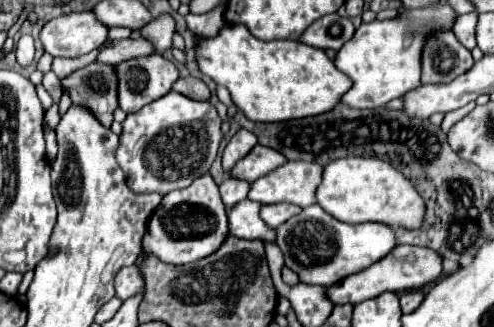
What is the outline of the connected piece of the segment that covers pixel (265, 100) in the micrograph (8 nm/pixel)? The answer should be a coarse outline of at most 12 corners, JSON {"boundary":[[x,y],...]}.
{"boundary":[[241,25],[197,63],[247,119],[327,113],[351,79],[323,49]]}

